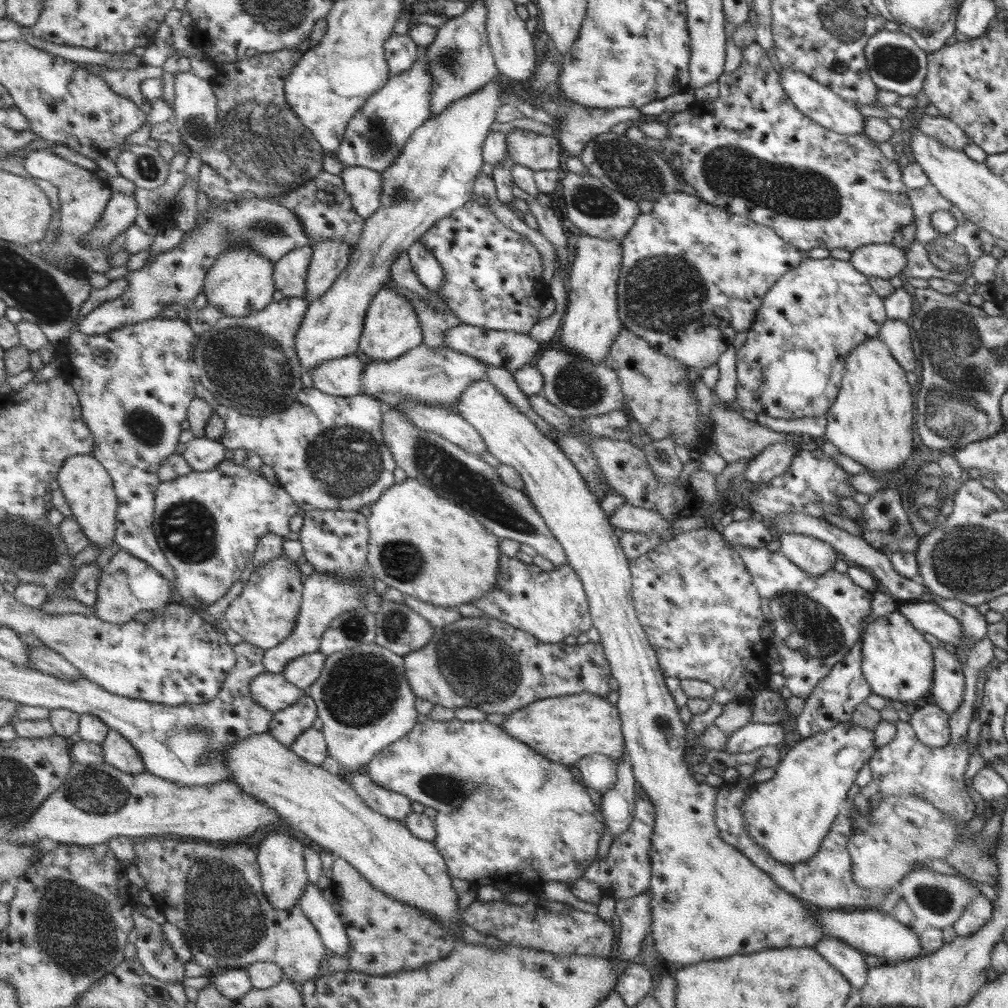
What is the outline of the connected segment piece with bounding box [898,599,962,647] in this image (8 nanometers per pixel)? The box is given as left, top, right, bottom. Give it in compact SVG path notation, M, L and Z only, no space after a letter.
M929 599L899 606L898 612L907 619L911 627L929 633L937 640L958 647L961 644L961 626Z

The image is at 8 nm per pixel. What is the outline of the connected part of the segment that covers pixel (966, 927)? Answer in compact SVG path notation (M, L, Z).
M981 893L965 906L959 918L952 924L956 936L965 938L977 932L986 922L989 922L992 905Z

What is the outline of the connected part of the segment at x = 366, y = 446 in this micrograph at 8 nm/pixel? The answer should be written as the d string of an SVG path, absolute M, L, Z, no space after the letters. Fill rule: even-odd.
M304 388L298 394L298 399L283 412L276 412L275 414L270 414L262 417L254 417L253 415L241 414L241 411L235 410L234 408L225 406L223 404L215 405L215 412L221 417L225 418L224 423L226 424L225 434L222 436L220 441L224 445L231 449L247 449L255 451L261 458L263 462L269 465L275 472L276 476L279 478L279 483L284 489L289 491L292 495L293 500L297 503L304 512L308 510L351 510L357 511L361 510L363 506L369 504L372 506L375 502L379 501L383 493L391 486L395 485L396 482L396 468L398 464L393 456L392 450L388 447L388 443L385 442L385 433L382 430L382 425L384 424L384 411L385 408L382 406L382 402L377 399L377 397L369 395L359 395L359 396L349 396L342 397L332 394L325 394L325 391L319 390L318 388Z

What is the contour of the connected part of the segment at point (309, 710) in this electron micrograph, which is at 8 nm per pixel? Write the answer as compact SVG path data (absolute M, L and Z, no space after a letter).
M307 691L297 704L274 714L269 731L279 742L291 747L297 737L309 730L313 722L319 718L318 710L316 699Z

